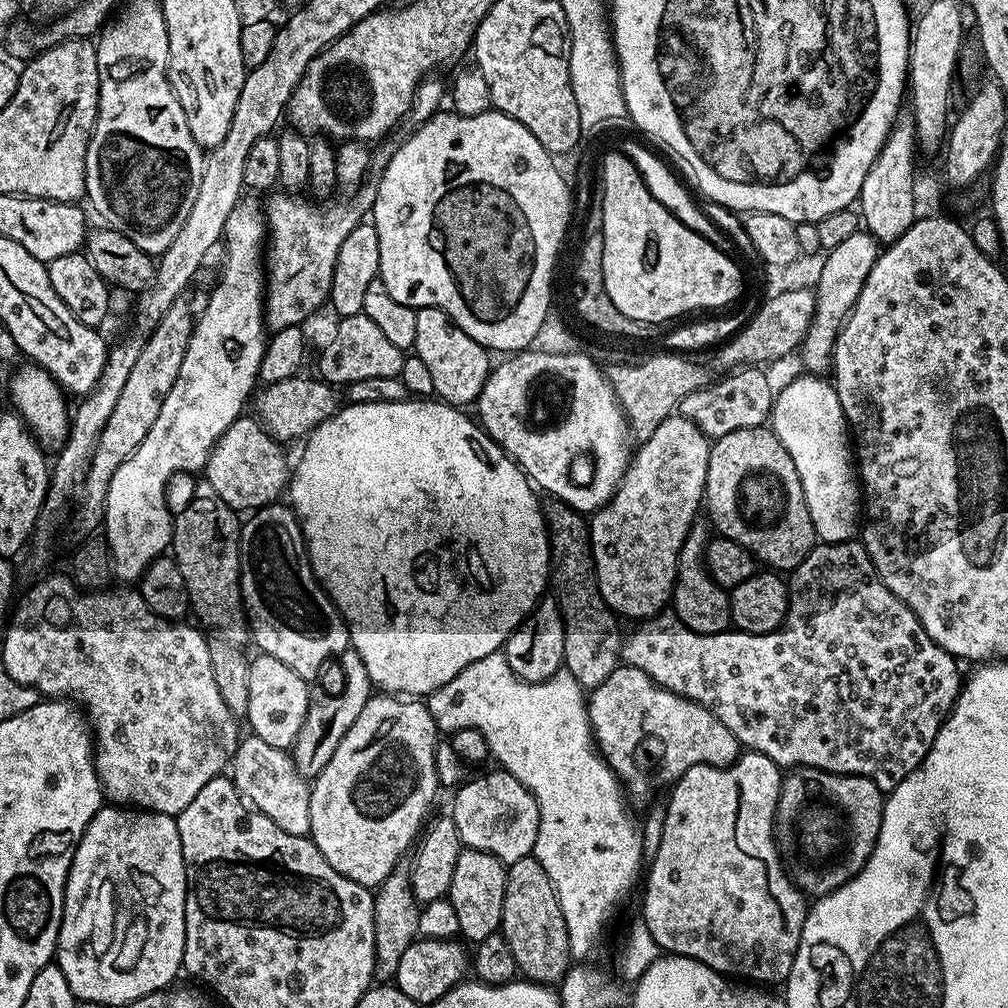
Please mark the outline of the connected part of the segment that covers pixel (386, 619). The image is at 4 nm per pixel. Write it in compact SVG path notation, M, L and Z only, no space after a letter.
M409 398L402 402L366 402L365 404L345 403L339 412L335 412L326 422L322 422L314 431L308 433L303 441L304 453L300 456L300 461L295 461L294 471L290 476L290 483L286 489L287 499L290 507L296 513L297 520L300 521L300 528L304 531L304 542L308 546L308 560L312 563L312 572L320 582L321 588L327 592L328 596L335 604L340 615L344 617L345 624L348 625L348 638L351 651L362 658L362 666L366 666L366 674L370 678L373 689L379 690L384 694L403 694L408 698L427 698L433 692L437 692L450 678L462 674L470 662L478 662L478 658L486 658L486 654L494 654L503 649L504 643L510 638L510 634L517 626L525 620L532 609L540 603L545 595L546 589L550 584L550 565L552 555L548 545L548 527L544 521L544 510L541 497L531 480L524 474L523 468L517 466L516 461L505 454L503 448L499 448L496 443L488 437L488 433L480 427L479 423L471 415L467 416L467 411L451 404L445 404L436 398Z

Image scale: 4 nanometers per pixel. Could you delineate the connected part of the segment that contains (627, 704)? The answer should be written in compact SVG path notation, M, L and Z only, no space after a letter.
M626 663L616 667L614 674L610 674L610 678L602 682L602 686L591 689L586 703L593 741L604 761L620 777L629 797L648 796L656 780L668 786L679 780L682 774L686 774L690 766L715 761L716 736L728 736L726 726L722 726L722 722L718 722L718 718L710 710L658 686L650 677L642 674L642 670Z

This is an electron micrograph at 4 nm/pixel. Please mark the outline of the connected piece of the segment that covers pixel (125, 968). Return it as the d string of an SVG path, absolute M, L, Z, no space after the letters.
M101 806L91 822L86 826L86 830L82 834L80 844L76 848L76 853L72 859L72 869L68 872L68 881L64 887L64 913L62 914L62 922L60 923L60 933L56 939L56 955L55 963L60 965L62 974L66 974L66 982L70 982L70 990L76 996L77 1001L84 1002L89 1000L92 1004L120 1004L126 1006L130 1002L134 1002L134 998L142 998L142 994L150 994L151 992L164 992L167 989L167 984L175 978L176 975L181 975L182 965L184 962L184 931L186 930L186 922L184 921L184 907L186 906L186 894L188 893L188 879L186 878L186 866L182 858L182 842L178 838L178 826L176 825L175 816L167 816L161 812L149 812L147 810L137 810L132 806Z

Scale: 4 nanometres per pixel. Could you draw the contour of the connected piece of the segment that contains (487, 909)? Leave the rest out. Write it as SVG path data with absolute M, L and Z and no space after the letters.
M464 848L458 854L454 878L448 887L446 899L454 906L454 914L458 914L460 936L465 941L479 942L498 931L502 918L502 902L506 898L507 877L506 865L494 858L494 854L486 854L473 848Z

